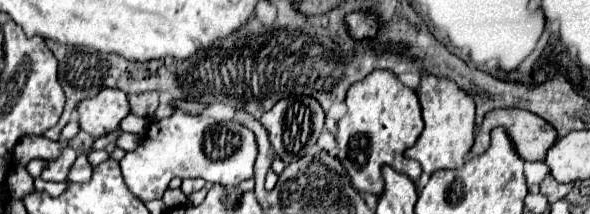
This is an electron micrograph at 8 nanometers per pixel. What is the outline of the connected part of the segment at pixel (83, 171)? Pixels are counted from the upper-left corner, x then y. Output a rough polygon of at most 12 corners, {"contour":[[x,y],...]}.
{"contour":[[81,154],[73,164],[69,182],[87,182],[93,166]]}

